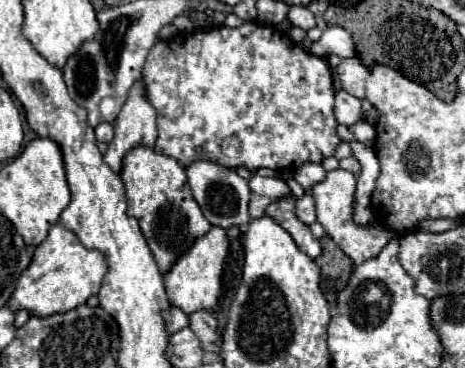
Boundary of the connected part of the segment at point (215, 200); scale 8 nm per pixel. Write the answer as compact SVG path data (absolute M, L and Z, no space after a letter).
M193 161L191 165L187 165L187 181L189 187L193 191L193 199L197 201L197 205L201 207L203 215L207 217L207 221L211 225L219 225L223 229L229 229L233 225L245 225L249 223L249 213L247 213L247 203L249 203L249 185L243 177L239 177L235 171L213 163L213 161Z

